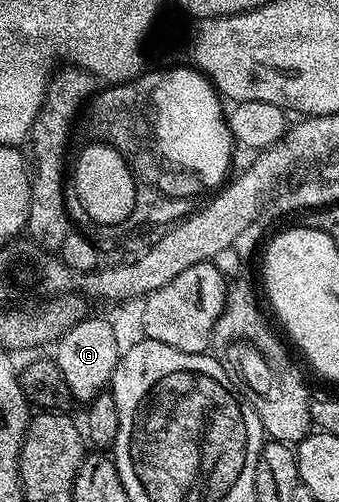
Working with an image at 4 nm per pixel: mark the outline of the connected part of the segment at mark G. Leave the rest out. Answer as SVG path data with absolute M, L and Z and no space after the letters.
M87 316L79 324L75 324L63 337L55 343L55 361L59 372L63 372L63 380L67 380L67 388L79 403L88 404L95 396L106 393L113 381L113 373L117 367L119 349L117 350L117 330L105 318Z

